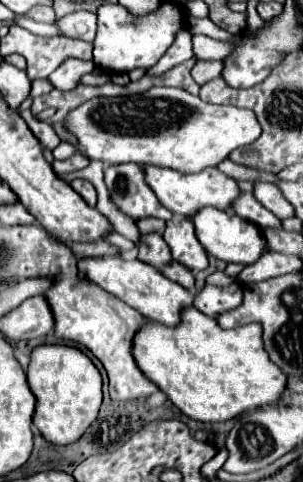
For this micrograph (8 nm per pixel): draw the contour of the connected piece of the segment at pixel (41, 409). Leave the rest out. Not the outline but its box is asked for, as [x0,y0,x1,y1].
[27,345,103,445]

